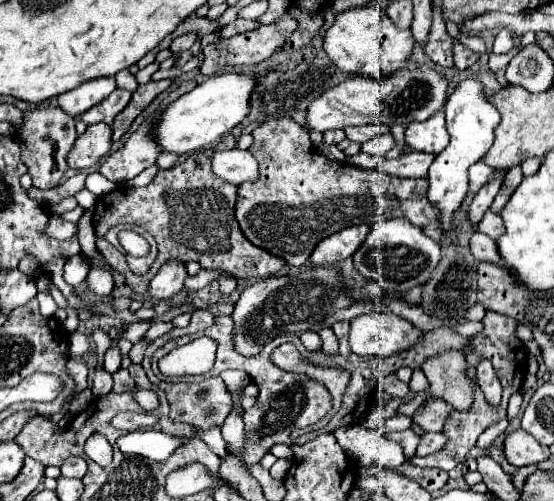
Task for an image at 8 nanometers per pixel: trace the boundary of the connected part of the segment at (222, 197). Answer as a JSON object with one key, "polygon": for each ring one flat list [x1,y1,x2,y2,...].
{"polygon":[[213,150,193,152,169,170,159,170,153,182,147,186,113,190,111,194,97,200,93,210,93,226,97,234,105,234,115,224,137,224,143,226,157,240,159,254,149,272,143,276,133,274,123,256,121,260,119,256,109,260,109,264,125,276,127,286,133,292,145,296,149,282,153,280,157,270,169,260,177,260,183,264,195,260,201,264,201,268,223,268,235,278,245,280,273,276,285,266,281,258,253,246,243,236,243,232,239,232,239,224,235,220,237,186,215,176,215,172,211,170,211,154]]}

